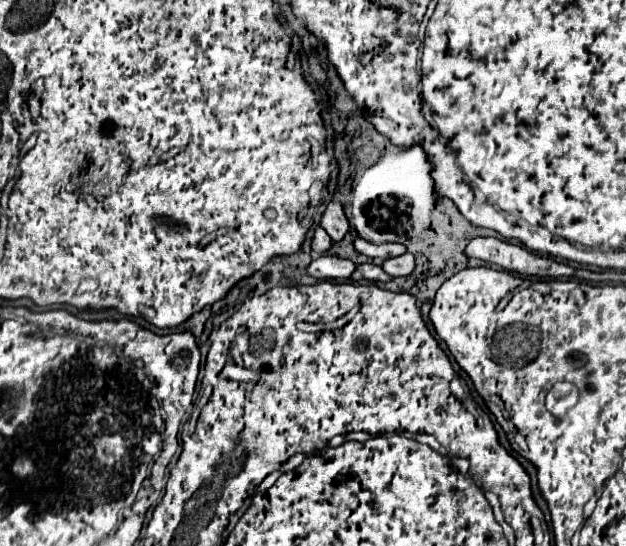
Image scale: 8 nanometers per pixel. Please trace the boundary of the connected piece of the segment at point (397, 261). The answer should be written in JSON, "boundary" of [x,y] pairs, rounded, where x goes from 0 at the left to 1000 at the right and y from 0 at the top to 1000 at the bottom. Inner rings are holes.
{"boundary":[[[649,462],[649,465],[642,465],[642,469],[633,469],[633,473],[620,473],[617,480],[613,480],[613,487],[610,487],[623,505],[655,505],[658,498],[661,498],[661,491],[665,491],[665,476],[661,476],[661,469],[655,465],[655,462]]]}

